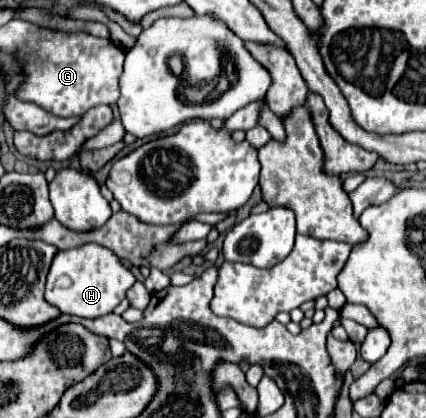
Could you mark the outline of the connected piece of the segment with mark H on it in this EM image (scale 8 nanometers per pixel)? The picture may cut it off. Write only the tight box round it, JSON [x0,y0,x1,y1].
[45,244,135,318]

